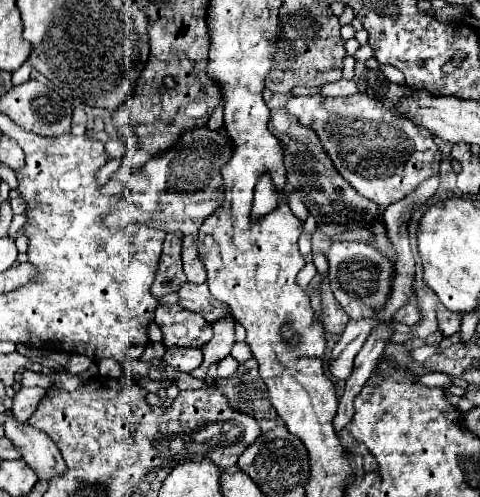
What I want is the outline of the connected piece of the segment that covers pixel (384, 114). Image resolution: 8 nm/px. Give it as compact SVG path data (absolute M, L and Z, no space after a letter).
M315 93L293 97L287 101L285 111L301 125L315 131L339 175L343 175L359 195L381 207L403 199L421 181L439 173L441 151L435 145L433 135L397 115L397 111L383 107L369 95L323 97L321 93Z

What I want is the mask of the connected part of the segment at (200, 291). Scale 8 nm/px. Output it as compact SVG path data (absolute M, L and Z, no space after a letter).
M185 283L181 285L181 291L177 291L179 297L179 305L199 313L207 323L215 323L221 317L229 315L229 307L219 303L217 299L213 299L213 295L209 295L209 287L203 285L193 285L193 283Z

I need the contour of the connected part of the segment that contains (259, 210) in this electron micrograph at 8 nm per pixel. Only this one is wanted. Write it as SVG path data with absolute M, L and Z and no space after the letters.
M263 175L255 185L255 201L253 201L253 217L261 217L277 207L279 193L275 191L269 175Z

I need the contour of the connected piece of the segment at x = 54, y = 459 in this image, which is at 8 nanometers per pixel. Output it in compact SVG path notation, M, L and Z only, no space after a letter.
M9 417L3 427L5 437L17 447L17 451L21 451L21 457L39 475L39 481L49 481L53 475L65 473L65 461L61 459L61 453L43 431L37 431L31 425L19 425L15 417Z

